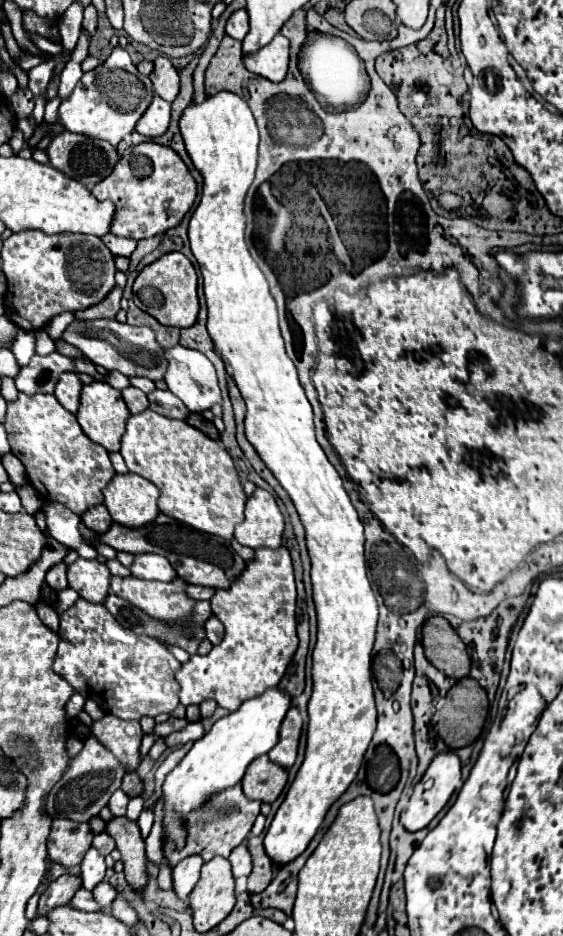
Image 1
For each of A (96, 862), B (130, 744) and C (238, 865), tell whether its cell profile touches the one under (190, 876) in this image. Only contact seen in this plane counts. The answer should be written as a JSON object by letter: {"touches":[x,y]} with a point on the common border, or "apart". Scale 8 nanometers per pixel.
{"A":"apart","B":"apart","C":"apart"}

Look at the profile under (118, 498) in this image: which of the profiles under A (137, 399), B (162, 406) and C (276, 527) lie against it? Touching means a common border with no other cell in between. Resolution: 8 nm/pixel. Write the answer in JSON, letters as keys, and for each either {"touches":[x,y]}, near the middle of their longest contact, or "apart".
{"A":"apart","B":"apart","C":"apart"}

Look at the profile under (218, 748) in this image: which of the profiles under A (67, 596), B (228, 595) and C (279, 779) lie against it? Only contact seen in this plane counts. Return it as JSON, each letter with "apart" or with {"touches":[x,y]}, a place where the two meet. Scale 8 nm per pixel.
{"A":"apart","B":{"touches":[254,697]},"C":{"touches":[249,765]}}

